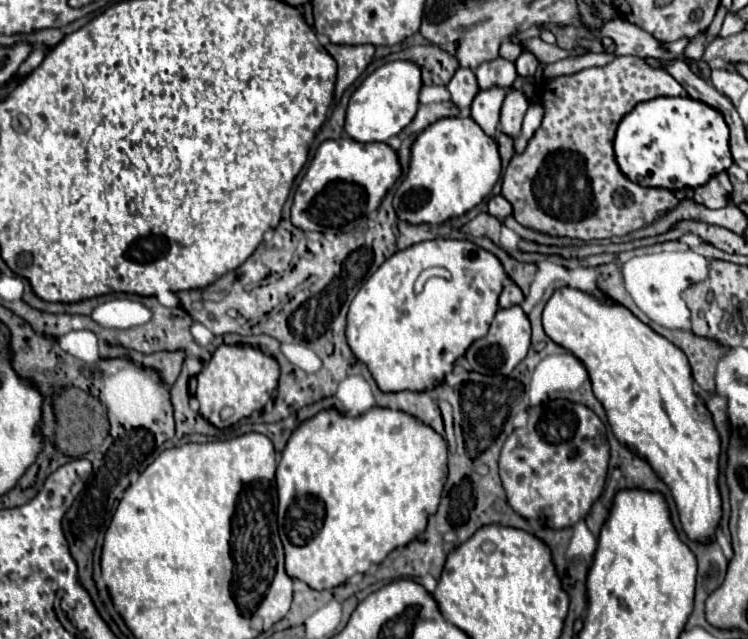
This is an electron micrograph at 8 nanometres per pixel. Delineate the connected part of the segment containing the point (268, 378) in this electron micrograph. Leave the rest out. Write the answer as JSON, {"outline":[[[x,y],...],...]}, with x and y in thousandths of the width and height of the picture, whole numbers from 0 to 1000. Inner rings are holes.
{"outline":[[[321,538],[291,541],[281,567],[273,570],[270,582],[262,588],[265,592],[262,623],[267,629],[267,645],[281,664],[291,670],[307,667],[310,660],[329,654],[340,642],[350,642],[356,635],[356,629],[364,623],[364,613],[372,604],[372,588],[374,588],[372,567],[364,557],[356,557],[348,545]],[[299,635],[313,638],[313,651],[307,657],[294,654],[294,642]]]}

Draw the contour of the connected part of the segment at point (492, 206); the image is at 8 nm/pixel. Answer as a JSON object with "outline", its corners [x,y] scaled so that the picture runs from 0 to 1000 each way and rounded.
{"outline":[[[658,307],[652,313],[652,332],[668,344],[674,344],[676,338],[684,335],[684,319],[674,310],[674,307]]]}

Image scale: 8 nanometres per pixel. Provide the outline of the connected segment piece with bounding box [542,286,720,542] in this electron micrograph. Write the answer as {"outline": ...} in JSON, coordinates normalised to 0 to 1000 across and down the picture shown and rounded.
{"outline":[[[762,448],[749,451],[735,463],[725,488],[725,510],[735,532],[783,570],[794,620],[805,629],[821,682],[829,695],[837,695],[842,704],[853,707],[853,714],[864,717],[877,742],[896,761],[917,836],[925,845],[955,845],[957,823],[963,820],[963,770],[957,761],[963,682],[941,629],[928,617],[914,551],[888,526],[877,523],[866,507],[856,504],[837,479],[805,476],[799,463],[773,457]]]}

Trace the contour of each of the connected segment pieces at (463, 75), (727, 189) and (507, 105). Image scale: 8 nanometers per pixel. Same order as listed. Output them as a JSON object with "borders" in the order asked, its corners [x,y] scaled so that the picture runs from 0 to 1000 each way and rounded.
{"borders":[[[[612,106],[604,125],[599,128],[599,141],[604,150],[604,160],[620,172],[631,163],[634,150],[639,147],[639,125],[631,106]]],[[[963,269],[960,275],[949,279],[949,288],[941,288],[939,294],[928,297],[928,313],[947,326],[965,326],[973,319],[976,304],[979,304],[979,288],[973,282],[973,272]]],[[[682,135],[676,141],[676,153],[674,153],[671,175],[668,175],[668,200],[671,200],[671,207],[690,216],[695,210],[698,185],[703,178],[706,166],[709,166],[709,156],[703,153],[703,147],[698,141],[690,141],[690,138]]]]}

